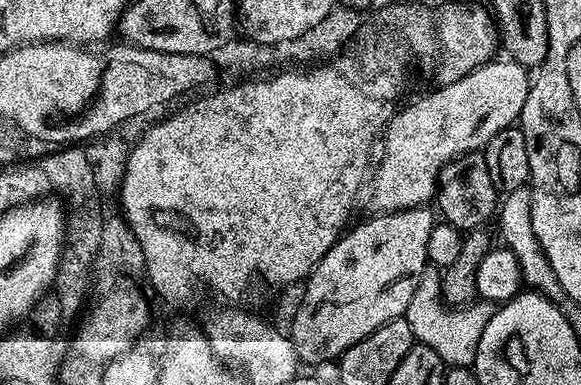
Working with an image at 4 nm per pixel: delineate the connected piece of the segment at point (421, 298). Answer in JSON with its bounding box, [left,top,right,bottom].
[406,273,493,367]

